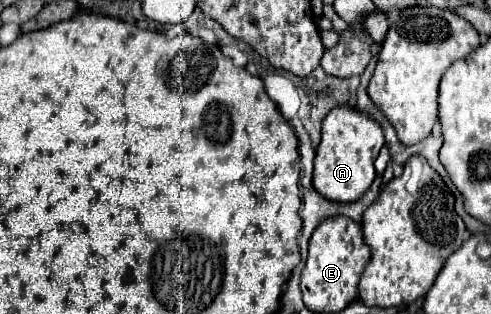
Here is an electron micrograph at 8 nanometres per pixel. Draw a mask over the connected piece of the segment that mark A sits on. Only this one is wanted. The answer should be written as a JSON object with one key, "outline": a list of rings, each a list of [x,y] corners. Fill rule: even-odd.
{"outline":[[[335,107],[323,119],[323,137],[317,147],[313,187],[331,201],[351,203],[361,199],[375,179],[375,159],[385,145],[385,135],[379,123],[373,123],[369,115],[361,115],[355,107]]]}

